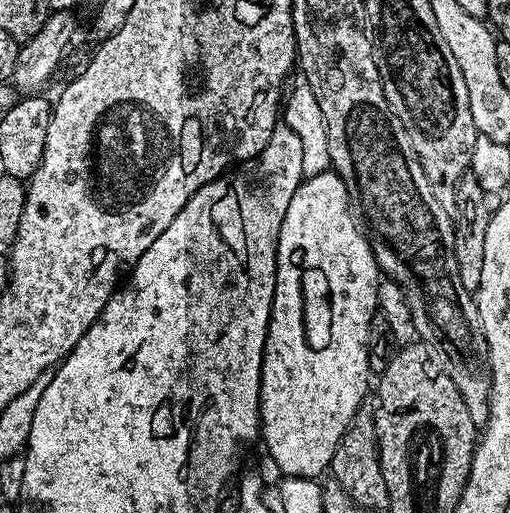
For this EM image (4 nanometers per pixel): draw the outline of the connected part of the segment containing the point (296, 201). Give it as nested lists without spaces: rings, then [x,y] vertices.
[[[328,169],[320,175],[312,175],[304,178],[299,184],[297,193],[293,193],[293,201],[289,201],[289,209],[285,209],[285,221],[281,221],[281,233],[277,245],[277,257],[275,258],[275,292],[273,293],[273,305],[271,316],[267,326],[265,337],[265,349],[263,350],[263,372],[261,373],[261,385],[259,386],[259,422],[261,424],[261,443],[267,446],[271,459],[284,472],[284,476],[292,479],[320,478],[319,474],[326,472],[333,461],[333,453],[337,453],[337,445],[349,429],[357,409],[368,398],[367,379],[367,338],[369,337],[369,325],[371,319],[377,313],[379,306],[379,285],[381,272],[377,261],[373,257],[371,247],[367,243],[366,234],[361,230],[356,216],[353,214],[353,204],[347,195],[347,187],[341,181],[341,177],[334,170]]]

